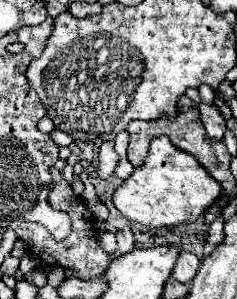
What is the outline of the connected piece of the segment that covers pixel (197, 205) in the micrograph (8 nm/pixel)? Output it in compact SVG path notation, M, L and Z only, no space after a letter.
M161 135L153 139L143 167L135 169L115 191L113 203L129 221L159 229L197 221L221 197L221 193L221 185L197 163L193 155L185 151L181 153L165 135Z

